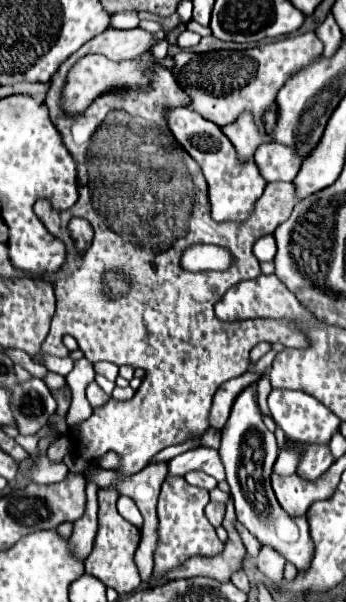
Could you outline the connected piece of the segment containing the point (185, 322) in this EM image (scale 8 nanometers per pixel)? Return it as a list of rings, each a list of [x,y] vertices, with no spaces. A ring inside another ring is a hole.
[[[107,28],[59,66],[51,78],[45,104],[65,146],[77,160],[79,200],[67,210],[55,210],[46,199],[35,203],[39,220],[71,248],[63,272],[57,272],[51,280],[57,308],[47,338],[35,358],[39,360],[43,354],[68,357],[69,350],[62,340],[65,334],[71,334],[77,338],[87,360],[111,360],[115,364],[133,364],[135,368],[147,370],[145,380],[131,400],[121,402],[109,398],[105,406],[93,410],[91,418],[71,430],[75,442],[83,444],[87,450],[81,454],[83,458],[97,460],[109,450],[117,452],[123,460],[123,468],[119,468],[121,474],[143,470],[145,464],[167,446],[201,438],[211,428],[209,412],[213,394],[219,384],[251,368],[249,352],[253,346],[259,342],[281,342],[287,348],[309,348],[309,338],[303,334],[303,328],[295,322],[291,324],[291,320],[227,324],[215,316],[213,308],[231,286],[261,276],[259,260],[253,256],[251,248],[257,238],[273,234],[275,228],[289,218],[293,206],[299,202],[295,184],[267,184],[263,196],[255,202],[253,214],[245,220],[245,232],[239,232],[239,224],[235,222],[213,222],[209,216],[205,178],[189,154],[173,142],[165,122],[165,110],[189,106],[189,98],[177,86],[171,71],[155,62],[149,64],[149,68],[153,68],[149,92],[105,92],[105,96],[89,104],[81,116],[65,116],[65,112],[61,112],[61,88],[79,58],[103,54],[113,62],[137,60],[151,56],[157,42],[159,38],[143,28]],[[75,216],[89,220],[95,230],[85,254],[75,248],[67,228]],[[193,244],[225,246],[233,252],[235,262],[227,272],[187,272],[179,266],[179,258],[183,250]],[[109,272],[123,276],[129,284],[127,292],[119,298],[105,294],[105,274]]]

